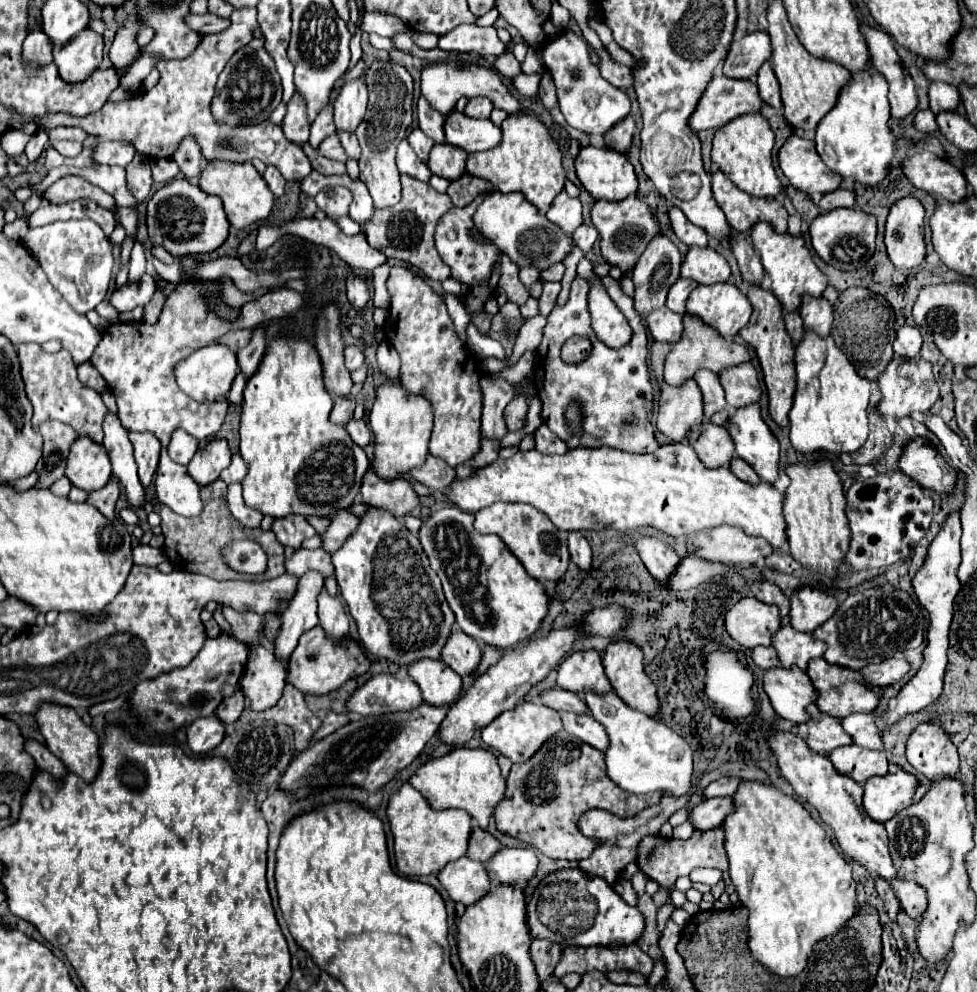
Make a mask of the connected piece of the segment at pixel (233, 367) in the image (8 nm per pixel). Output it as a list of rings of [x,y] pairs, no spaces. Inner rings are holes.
[[[208,345],[208,347],[194,351],[190,357],[178,361],[174,367],[174,375],[176,375],[178,387],[188,397],[192,397],[198,403],[214,403],[214,401],[228,397],[230,385],[232,385],[234,377],[238,375],[236,355],[226,345]]]

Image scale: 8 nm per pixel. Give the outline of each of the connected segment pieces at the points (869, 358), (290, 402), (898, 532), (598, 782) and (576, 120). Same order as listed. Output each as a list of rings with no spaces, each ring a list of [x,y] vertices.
[[[862,287],[846,289],[840,295],[836,303],[836,323],[832,325],[832,337],[860,377],[868,381],[878,381],[878,377],[886,371],[886,365],[892,361],[894,335],[894,311],[884,297]]]
[[[274,339],[262,361],[264,363],[258,367],[256,375],[246,383],[240,419],[240,453],[248,465],[248,473],[242,481],[246,507],[274,519],[286,515],[328,517],[342,509],[350,509],[360,493],[368,457],[364,449],[350,439],[344,427],[332,425],[328,419],[332,397],[322,387],[322,363],[314,345],[294,339]]]
[[[884,471],[856,481],[848,489],[846,515],[852,529],[852,543],[846,563],[852,569],[888,567],[910,555],[916,543],[926,535],[932,523],[934,501],[922,487],[902,471]]]
[[[560,731],[542,745],[530,763],[512,765],[506,781],[506,795],[496,805],[494,817],[500,831],[540,849],[544,855],[552,859],[580,861],[590,857],[600,845],[598,839],[586,837],[578,830],[578,819],[582,813],[588,809],[606,809],[626,819],[630,815],[638,815],[644,807],[656,805],[660,797],[662,795],[630,795],[622,791],[606,775],[602,751],[574,739],[566,731]]]
[[[560,29],[556,39],[544,41],[542,61],[554,79],[558,105],[570,127],[588,135],[604,135],[614,123],[622,121],[630,113],[630,99],[626,93],[600,75],[598,65],[592,61],[590,45],[572,29]]]

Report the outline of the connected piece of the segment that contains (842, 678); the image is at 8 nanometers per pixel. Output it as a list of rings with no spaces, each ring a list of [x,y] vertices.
[[[822,657],[818,659],[812,659],[808,663],[808,669],[806,673],[810,675],[812,679],[812,685],[816,689],[816,705],[822,713],[830,715],[830,717],[846,717],[850,713],[856,713],[856,711],[874,711],[878,701],[880,701],[880,695],[882,695],[882,689],[880,687],[872,687],[872,685],[866,685],[866,681],[862,679],[860,671],[852,671],[852,669],[846,669],[846,667],[838,667],[838,665],[830,665],[826,663]]]

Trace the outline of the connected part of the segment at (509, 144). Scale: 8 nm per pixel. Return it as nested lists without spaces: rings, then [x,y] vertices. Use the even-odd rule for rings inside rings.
[[[514,115],[514,119],[504,121],[504,141],[488,151],[470,153],[466,171],[476,177],[484,177],[494,183],[494,187],[502,193],[520,191],[524,197],[538,207],[540,215],[546,215],[554,197],[564,189],[566,173],[562,169],[562,155],[554,139],[550,137],[544,123],[532,115]]]

